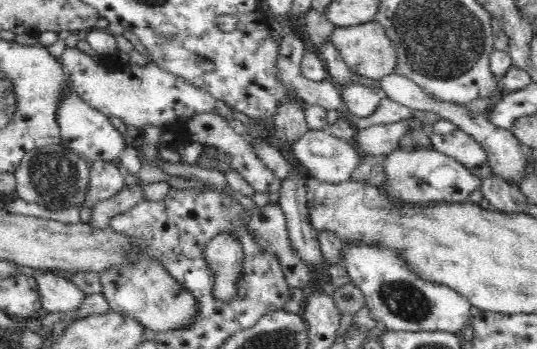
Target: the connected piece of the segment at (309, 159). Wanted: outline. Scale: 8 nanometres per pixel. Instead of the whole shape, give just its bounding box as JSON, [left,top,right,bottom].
[288,129,361,184]

